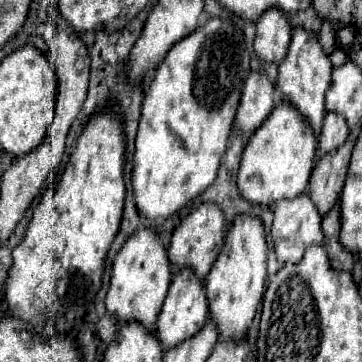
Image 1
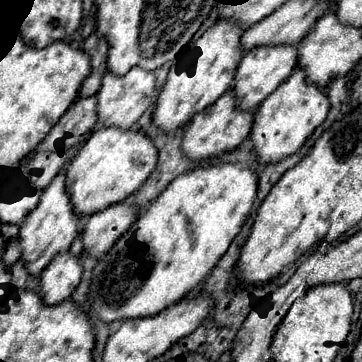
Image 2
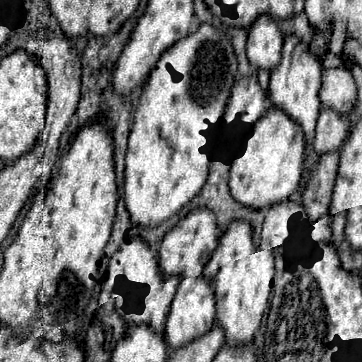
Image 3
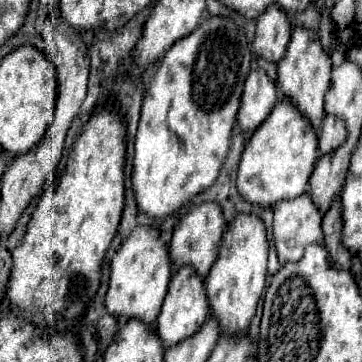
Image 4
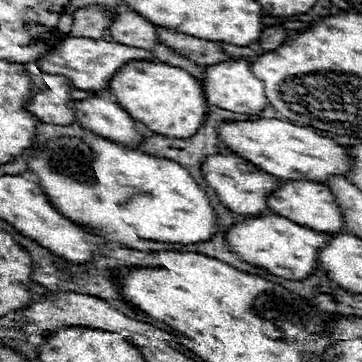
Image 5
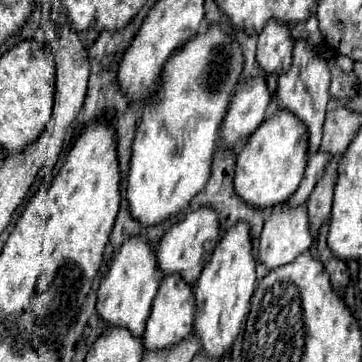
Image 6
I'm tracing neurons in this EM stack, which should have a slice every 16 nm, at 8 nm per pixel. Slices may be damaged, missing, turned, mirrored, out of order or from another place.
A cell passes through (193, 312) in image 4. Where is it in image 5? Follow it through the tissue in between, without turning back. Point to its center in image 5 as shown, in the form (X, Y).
(311, 204)

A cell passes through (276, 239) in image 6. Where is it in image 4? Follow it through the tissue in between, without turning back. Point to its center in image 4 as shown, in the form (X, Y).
(297, 223)

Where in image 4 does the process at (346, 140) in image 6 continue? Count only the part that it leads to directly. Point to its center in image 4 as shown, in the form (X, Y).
(333, 136)

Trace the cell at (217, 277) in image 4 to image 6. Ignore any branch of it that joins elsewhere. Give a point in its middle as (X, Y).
(224, 292)

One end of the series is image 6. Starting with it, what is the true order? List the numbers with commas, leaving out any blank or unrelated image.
6, 5, 3, 2, 1, 4

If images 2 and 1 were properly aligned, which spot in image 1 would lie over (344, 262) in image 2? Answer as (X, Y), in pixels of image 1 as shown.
(25, 178)

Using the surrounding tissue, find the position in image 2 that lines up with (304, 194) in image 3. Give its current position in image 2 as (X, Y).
(91, 123)

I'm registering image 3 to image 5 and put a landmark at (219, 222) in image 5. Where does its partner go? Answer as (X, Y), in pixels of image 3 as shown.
(148, 231)

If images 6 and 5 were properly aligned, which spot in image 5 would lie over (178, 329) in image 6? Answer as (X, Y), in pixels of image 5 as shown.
(325, 198)

